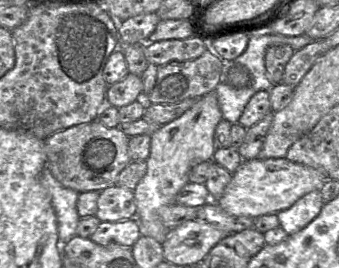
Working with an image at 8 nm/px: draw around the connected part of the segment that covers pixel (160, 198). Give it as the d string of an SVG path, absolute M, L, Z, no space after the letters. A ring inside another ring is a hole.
M209 92L197 99L180 117L158 127L151 135L150 153L146 159L147 170L134 189L135 218L141 235L152 237L160 244L164 242L170 229L163 224L159 209L175 204L176 195L189 182L188 174L195 164L212 161L216 150L214 133L221 119L223 117L216 94Z

